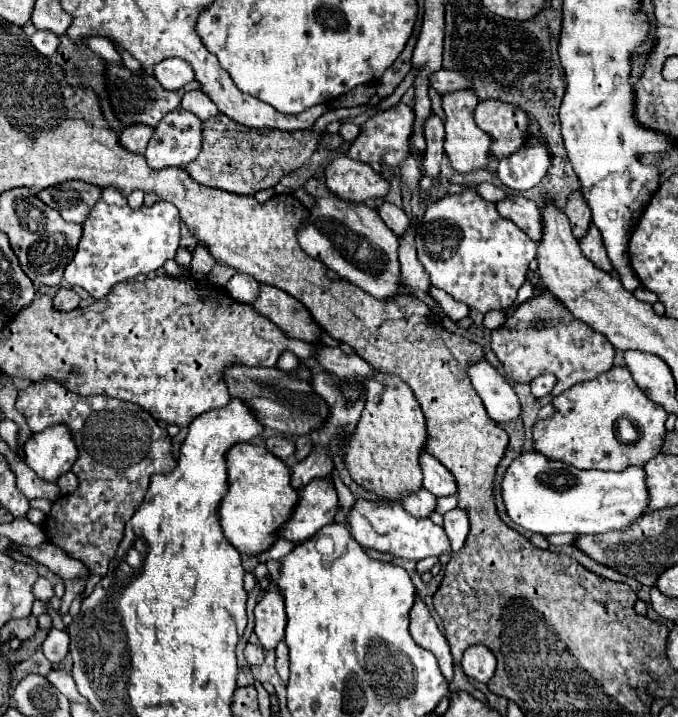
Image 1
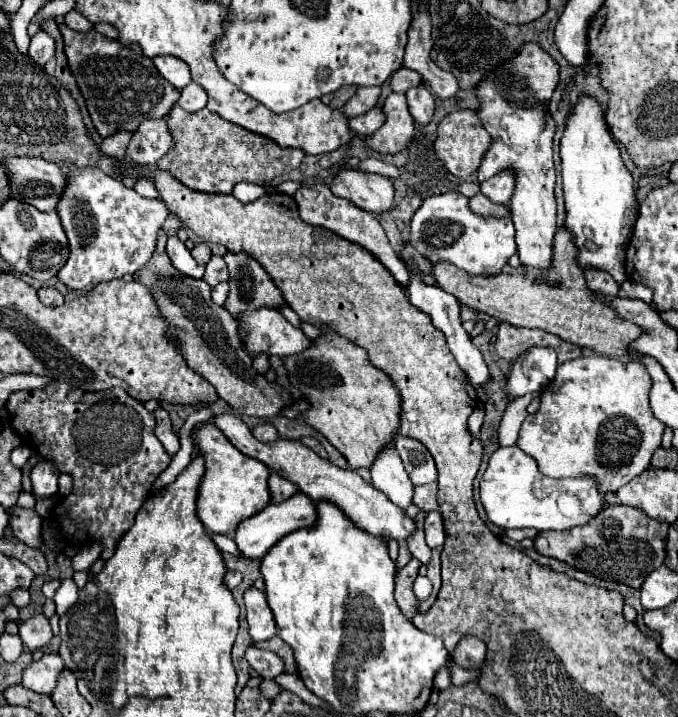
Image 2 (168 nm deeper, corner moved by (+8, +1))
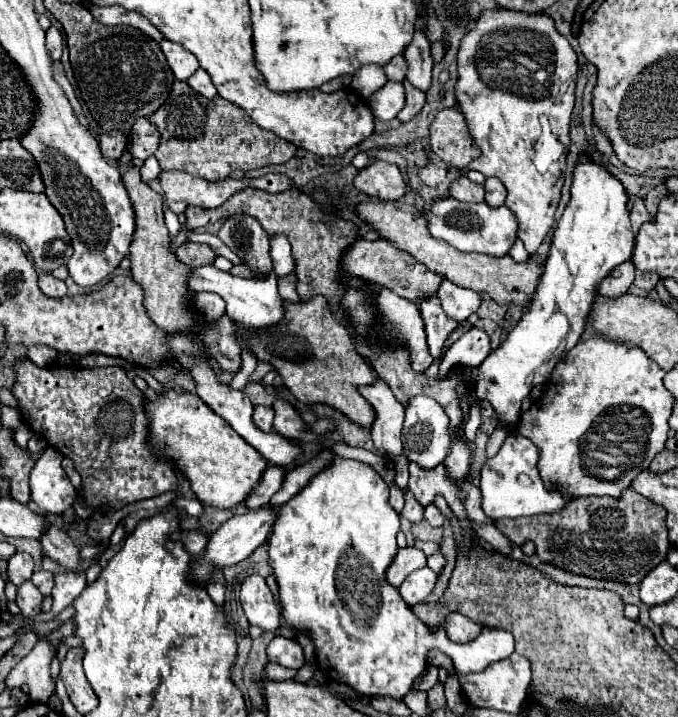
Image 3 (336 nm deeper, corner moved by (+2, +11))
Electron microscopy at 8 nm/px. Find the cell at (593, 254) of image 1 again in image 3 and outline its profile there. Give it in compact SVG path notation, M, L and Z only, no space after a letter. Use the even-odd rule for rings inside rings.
M624 262L618 268L614 268L610 276L606 276L606 280L602 280L600 296L610 296L610 298L624 296L632 282L634 282L634 264Z

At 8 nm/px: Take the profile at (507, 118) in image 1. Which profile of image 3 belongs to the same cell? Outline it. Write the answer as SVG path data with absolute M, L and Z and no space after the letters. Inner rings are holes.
M458 108L438 112L430 124L430 148L446 164L464 170L470 160L480 156L480 148L466 132L464 116Z

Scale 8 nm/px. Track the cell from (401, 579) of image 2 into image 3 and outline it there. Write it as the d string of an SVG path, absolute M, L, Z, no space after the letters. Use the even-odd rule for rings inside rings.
M400 548L398 554L394 556L392 564L386 570L386 580L388 580L388 584L402 584L410 572L424 568L424 566L426 566L426 556L422 550Z

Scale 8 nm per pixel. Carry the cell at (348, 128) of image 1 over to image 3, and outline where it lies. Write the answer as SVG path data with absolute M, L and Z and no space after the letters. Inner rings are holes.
M386 82L378 92L374 92L374 96L370 96L368 104L370 110L374 112L376 118L380 120L392 120L398 116L398 112L404 108L404 86L402 82Z

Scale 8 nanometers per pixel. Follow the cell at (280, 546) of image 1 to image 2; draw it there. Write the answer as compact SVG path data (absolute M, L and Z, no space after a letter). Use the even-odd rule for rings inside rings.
M210 536L214 540L214 544L224 552L224 554L232 554L240 558L240 550L236 548L236 542L230 536Z

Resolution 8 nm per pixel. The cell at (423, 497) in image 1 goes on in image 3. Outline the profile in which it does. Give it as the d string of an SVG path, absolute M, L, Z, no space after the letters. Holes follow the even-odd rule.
M376 378L372 384L360 386L358 392L372 404L376 418L372 424L372 440L378 452L384 456L400 456L404 452L400 430L404 422L404 406L394 398L390 386Z

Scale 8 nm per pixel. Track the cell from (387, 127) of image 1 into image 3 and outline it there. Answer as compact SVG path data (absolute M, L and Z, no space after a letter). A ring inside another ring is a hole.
M404 82L404 88L406 88L406 106L398 114L400 122L412 120L424 106L424 92L422 90L414 88L410 82Z

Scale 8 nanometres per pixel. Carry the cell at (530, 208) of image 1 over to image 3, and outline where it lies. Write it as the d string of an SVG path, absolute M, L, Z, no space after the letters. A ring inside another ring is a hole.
M460 176L450 184L448 196L460 202L484 202L484 186L470 182L466 176Z

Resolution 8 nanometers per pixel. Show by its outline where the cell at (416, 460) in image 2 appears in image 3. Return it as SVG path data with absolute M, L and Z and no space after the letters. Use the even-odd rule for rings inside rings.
M414 396L406 404L406 420L402 428L402 442L404 452L410 458L410 462L420 464L422 468L434 468L444 462L444 458L450 452L452 436L450 436L450 420L444 412L444 408L428 396Z

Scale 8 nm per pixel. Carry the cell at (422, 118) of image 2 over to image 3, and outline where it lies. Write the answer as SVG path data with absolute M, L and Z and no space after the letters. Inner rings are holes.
M416 26L414 38L406 46L402 56L406 58L408 64L406 80L426 92L426 88L430 88L430 78L432 78L432 58L430 58L430 42L426 42L424 30L420 26Z

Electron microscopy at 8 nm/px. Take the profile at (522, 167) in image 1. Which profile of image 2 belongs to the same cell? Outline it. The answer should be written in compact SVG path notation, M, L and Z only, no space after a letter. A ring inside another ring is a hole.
M500 170L490 180L482 182L480 188L482 188L482 194L488 196L492 202L508 204L514 194L514 188L516 188L516 172L514 170Z

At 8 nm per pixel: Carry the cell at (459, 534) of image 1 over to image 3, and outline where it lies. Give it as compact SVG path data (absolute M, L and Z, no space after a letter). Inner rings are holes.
M430 504L425 508L424 519L428 520L432 527L438 528L441 527L444 522L446 522L446 518L444 518L444 514L434 506L434 504Z

